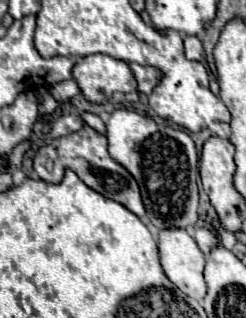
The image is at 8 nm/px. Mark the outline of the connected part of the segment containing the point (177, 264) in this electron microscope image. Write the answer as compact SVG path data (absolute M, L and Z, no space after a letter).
M164 229L158 239L160 263L168 279L188 297L202 299L206 295L204 255L186 229Z

